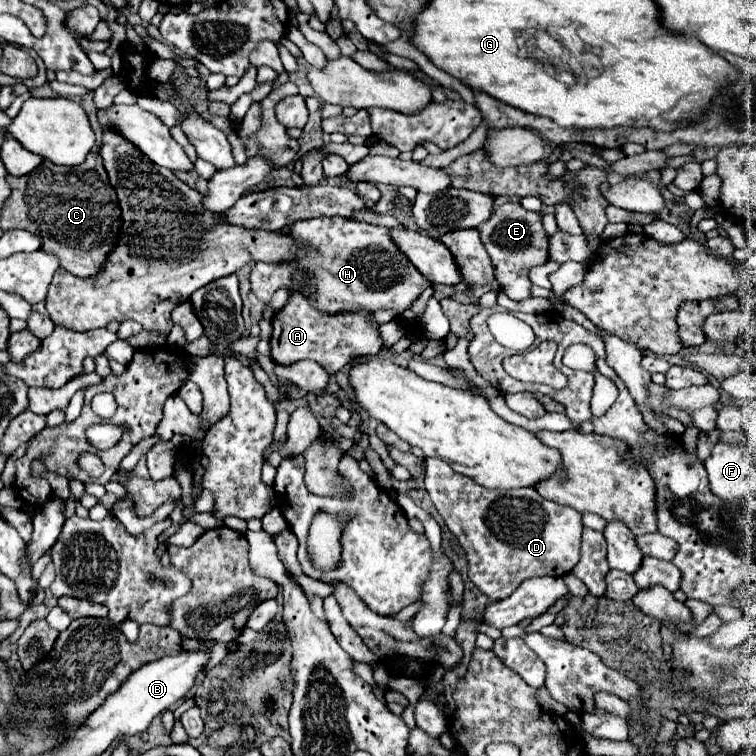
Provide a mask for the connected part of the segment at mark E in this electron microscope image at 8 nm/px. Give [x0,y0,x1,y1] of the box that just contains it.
[477,202,549,300]

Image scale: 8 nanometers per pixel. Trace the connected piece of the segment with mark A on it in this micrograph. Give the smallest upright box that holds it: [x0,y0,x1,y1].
[271,292,381,374]

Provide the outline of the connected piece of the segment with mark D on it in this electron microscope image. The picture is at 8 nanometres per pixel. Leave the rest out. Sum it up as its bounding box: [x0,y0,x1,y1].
[425,458,583,600]

